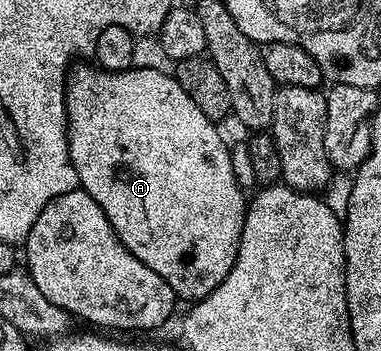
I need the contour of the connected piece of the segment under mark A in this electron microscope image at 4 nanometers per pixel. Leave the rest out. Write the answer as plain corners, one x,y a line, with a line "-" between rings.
87,63
76,64
65,78
67,83
67,142
71,165
77,171
79,184
89,196
97,199
101,211
105,211
105,219
109,219
121,243
134,257
141,259
145,267
157,271
157,275
161,275
163,282
175,292
176,298
183,300
184,297
187,303
200,301
202,297
209,296
223,282
225,275
229,275
237,259
239,240
247,214
248,198
245,196
245,190
239,186
233,175
231,149
223,142
223,137
219,134
220,126
209,120
205,111
201,111
201,107
197,107
197,103
193,103
193,99
185,95
185,87
181,87
179,80
170,72
162,73
159,69
139,69
139,67
115,72
96,67
91,63
90,65
83,64

